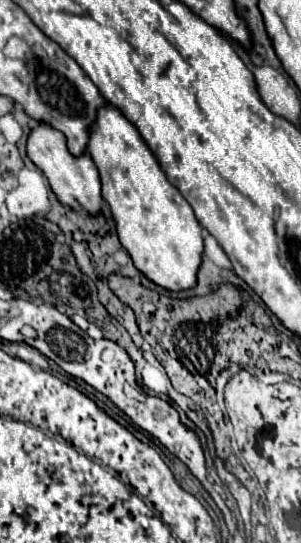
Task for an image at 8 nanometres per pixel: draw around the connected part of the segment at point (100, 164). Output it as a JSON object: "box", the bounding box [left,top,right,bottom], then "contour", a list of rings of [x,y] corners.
{"box":[88,105,204,291],"contour":[[[106,105],[106,111],[98,115],[88,153],[100,171],[102,195],[112,209],[120,243],[130,253],[134,267],[168,291],[196,287],[204,255],[202,227],[190,203],[168,181],[136,127],[116,107]]]}

